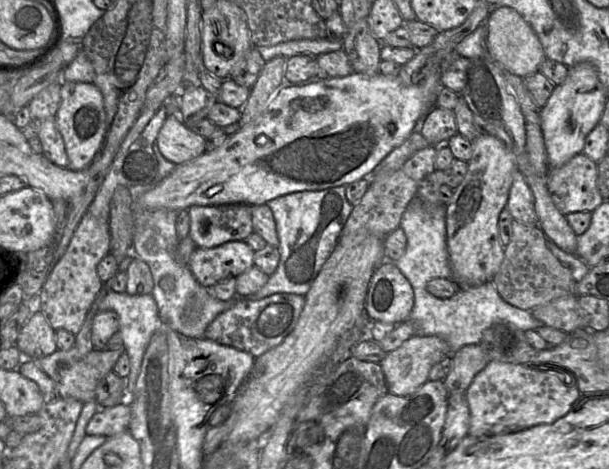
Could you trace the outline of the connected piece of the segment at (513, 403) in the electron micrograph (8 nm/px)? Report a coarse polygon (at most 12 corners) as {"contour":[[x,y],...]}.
{"contour":[[490,360],[468,435],[552,423],[581,395],[565,369]]}

